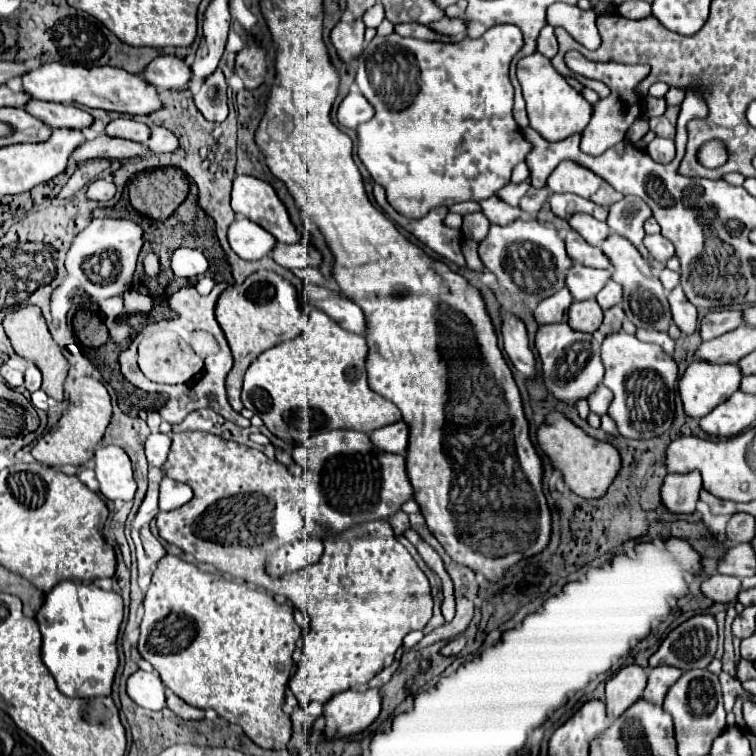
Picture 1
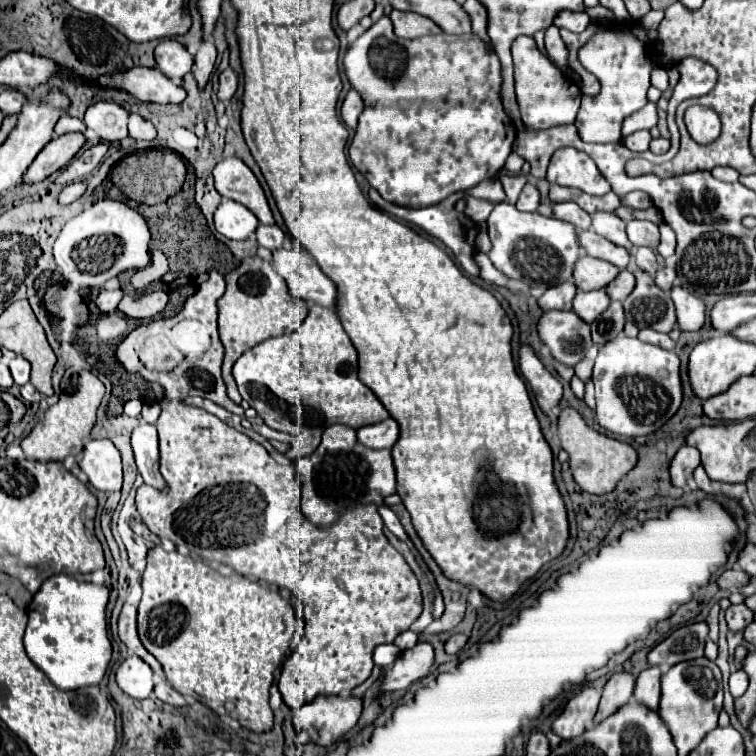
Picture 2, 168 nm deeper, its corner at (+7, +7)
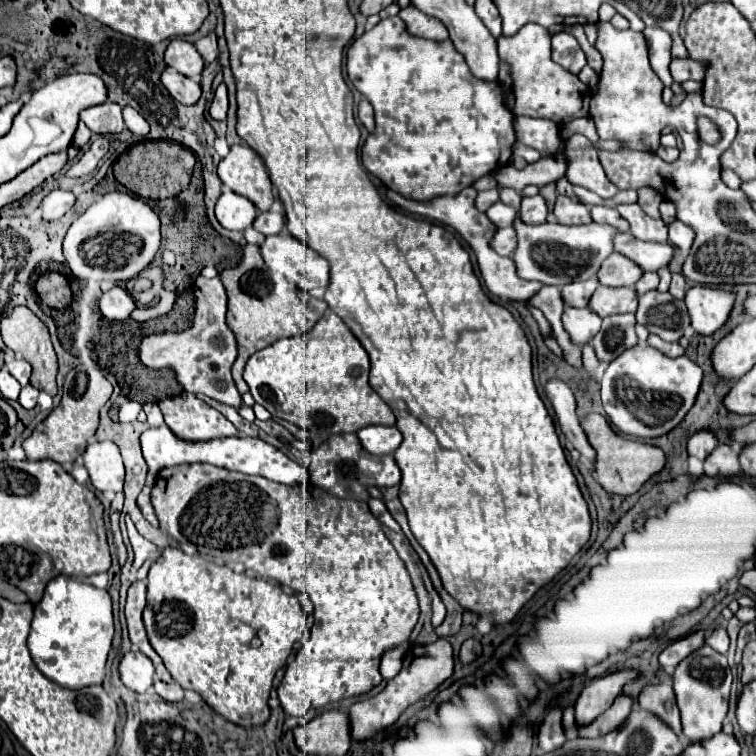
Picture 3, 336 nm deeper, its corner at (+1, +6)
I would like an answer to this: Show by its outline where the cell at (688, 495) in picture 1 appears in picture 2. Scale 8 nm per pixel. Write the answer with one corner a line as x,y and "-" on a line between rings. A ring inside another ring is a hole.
681,446
671,462
671,480
675,486
685,488
685,476
691,474
701,464
701,454
697,448

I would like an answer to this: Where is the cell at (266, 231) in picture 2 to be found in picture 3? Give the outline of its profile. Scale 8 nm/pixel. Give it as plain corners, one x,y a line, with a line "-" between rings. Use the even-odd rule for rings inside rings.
267,211
267,213
257,215
257,221
253,223
253,227
263,235
277,235
277,233
283,231
285,221
283,221
283,217
279,213

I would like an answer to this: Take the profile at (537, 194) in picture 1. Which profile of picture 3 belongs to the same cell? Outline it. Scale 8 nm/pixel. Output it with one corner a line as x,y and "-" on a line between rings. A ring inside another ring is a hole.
541,195
525,197
521,203
521,219
525,223
543,223
547,219
547,205

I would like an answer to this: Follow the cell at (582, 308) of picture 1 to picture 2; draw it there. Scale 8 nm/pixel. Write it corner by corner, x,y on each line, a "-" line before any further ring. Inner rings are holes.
579,290
575,300
573,300
573,310
577,312
577,316
581,316
585,322
593,322
601,312
605,312
611,304
611,298
605,290
591,290
591,292
583,292

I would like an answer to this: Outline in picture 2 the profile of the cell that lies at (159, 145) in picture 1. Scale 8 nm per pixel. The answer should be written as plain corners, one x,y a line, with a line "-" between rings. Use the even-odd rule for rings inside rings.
131,114
129,116
129,136
135,140
153,140
155,128
151,122
141,118
139,114

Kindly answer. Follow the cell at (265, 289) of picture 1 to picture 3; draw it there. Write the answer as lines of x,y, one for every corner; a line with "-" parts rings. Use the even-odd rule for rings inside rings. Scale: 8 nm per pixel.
247,245
243,251
243,259
237,267
225,269
221,273
221,281
229,295
229,307
227,307
227,325
235,333
239,355
233,363
233,379
241,393
247,393
249,387
243,381
241,373
247,363
247,359
257,353
259,349
275,343
283,337
293,335
305,335
327,311
327,303
323,299
315,299
307,295
305,291
297,289
295,285
289,285
285,279
273,279
269,267
265,265
259,247

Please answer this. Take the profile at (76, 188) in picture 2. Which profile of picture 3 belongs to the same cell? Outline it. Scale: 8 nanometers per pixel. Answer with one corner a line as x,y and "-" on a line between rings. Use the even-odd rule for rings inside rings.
55,189
51,191
45,199
43,199
43,219
59,219
63,217
69,209
65,209
69,199
67,199
67,191
61,191
61,189

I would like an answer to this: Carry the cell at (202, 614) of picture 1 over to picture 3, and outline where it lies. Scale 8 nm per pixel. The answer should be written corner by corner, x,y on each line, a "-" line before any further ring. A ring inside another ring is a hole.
167,547
167,549
161,551
161,555
153,563
147,579
149,579
149,585
147,585
147,607
143,611
143,621
145,621
149,643
157,651
157,655
163,659
163,663
165,663
167,671
171,673
171,677
183,689
197,691
209,707
213,707
217,713
221,713
231,723
241,725
241,727
243,725
245,727
247,725
263,725
269,719
267,699
269,699
273,677
275,677
277,669
281,669
281,665
285,665
285,661
287,661
287,657
291,653
291,647
297,643
297,639
305,631
305,613
303,613
303,607
301,607
297,595
287,595
287,593
283,593
281,587
271,585
271,583
267,583
263,579
255,579
255,577
247,577
247,575
237,575
229,567
217,567
215,563
205,561
201,555
187,555
187,553
183,553
181,549
175,549
175,547

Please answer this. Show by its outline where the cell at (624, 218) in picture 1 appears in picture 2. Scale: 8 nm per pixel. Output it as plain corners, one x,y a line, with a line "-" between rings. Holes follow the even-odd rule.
631,192
627,196
621,198
623,204
629,204
633,208
649,208
651,206
651,198
645,192

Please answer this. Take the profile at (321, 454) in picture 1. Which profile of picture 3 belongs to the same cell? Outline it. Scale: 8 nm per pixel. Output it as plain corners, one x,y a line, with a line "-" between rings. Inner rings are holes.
339,433
321,443
315,451
311,451
309,465
311,483
319,489
325,489
339,499
355,497
369,499
369,487
395,487
401,481
401,471
393,459
393,455
371,455
361,447
361,441
355,433

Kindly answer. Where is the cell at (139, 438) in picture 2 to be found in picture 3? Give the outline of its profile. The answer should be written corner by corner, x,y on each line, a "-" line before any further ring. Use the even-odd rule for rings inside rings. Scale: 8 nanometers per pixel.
161,425
161,427
151,427
141,435
141,449
151,475
157,475
161,469
173,467
177,463
201,462
221,469
229,469
229,471
247,473
247,475
263,475
271,481
279,481
285,485
306,485
310,478
307,468
301,467
297,461
293,461
273,445
267,445
265,441
253,437
223,437
223,439
213,439
203,443
189,443
177,439
167,425

